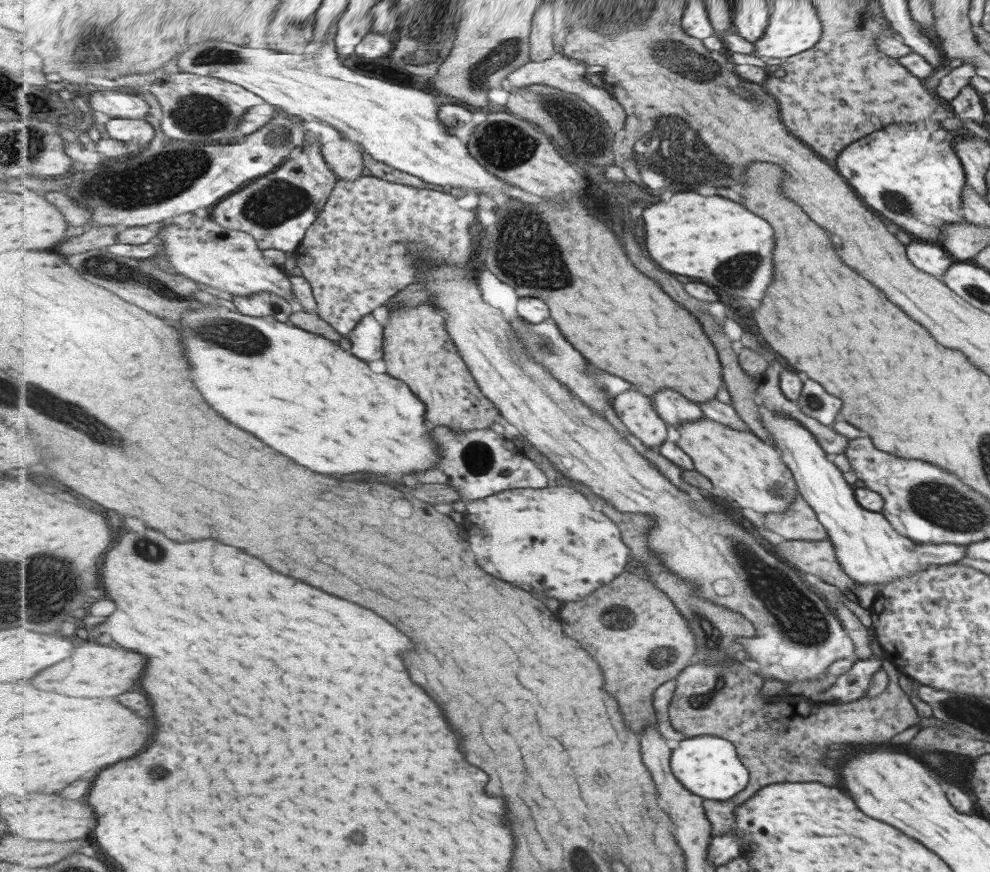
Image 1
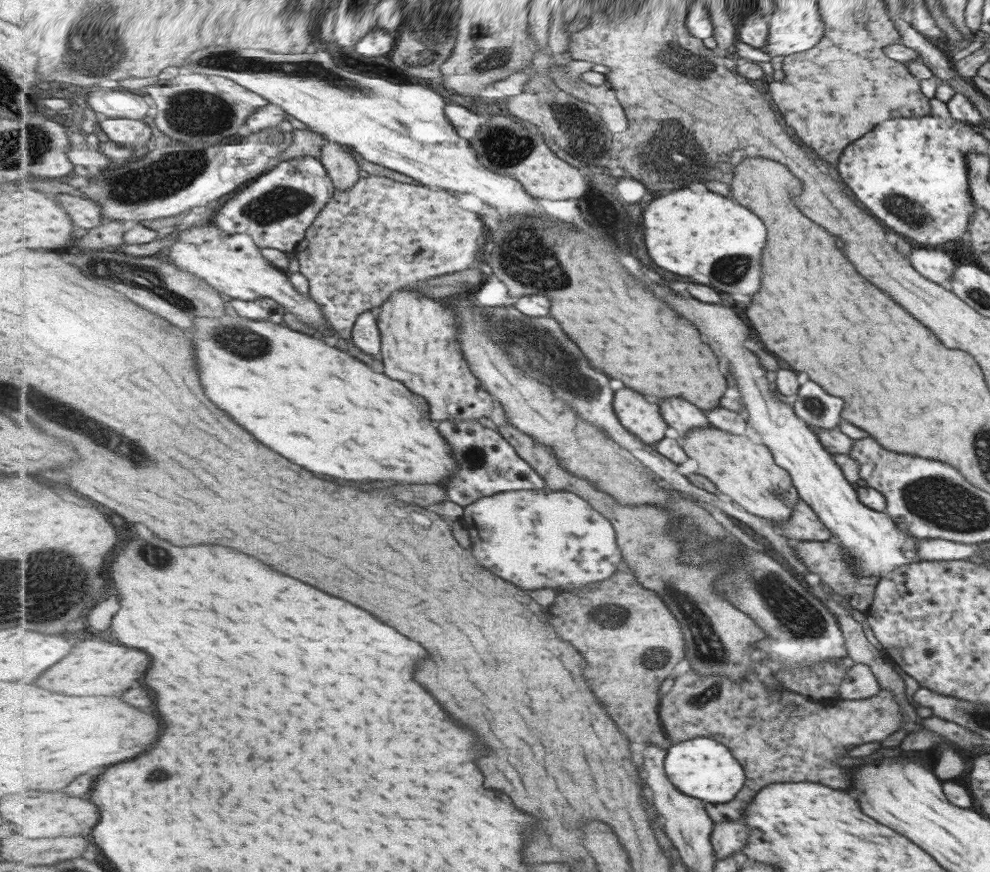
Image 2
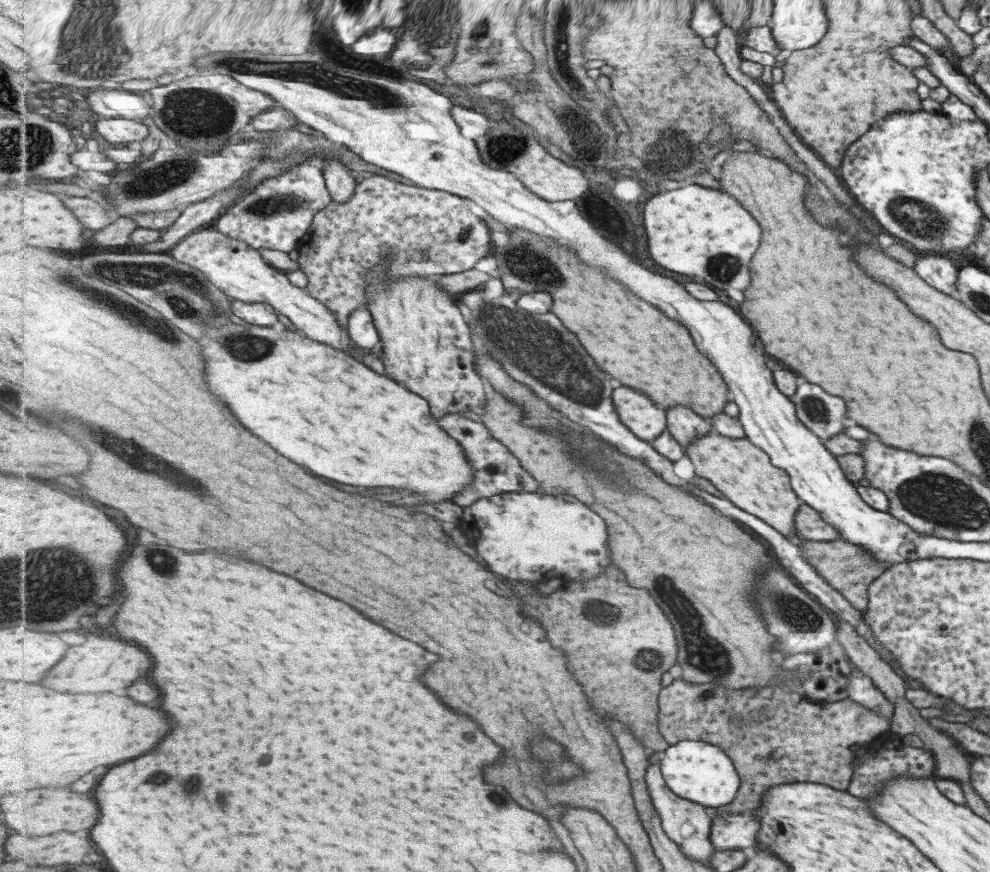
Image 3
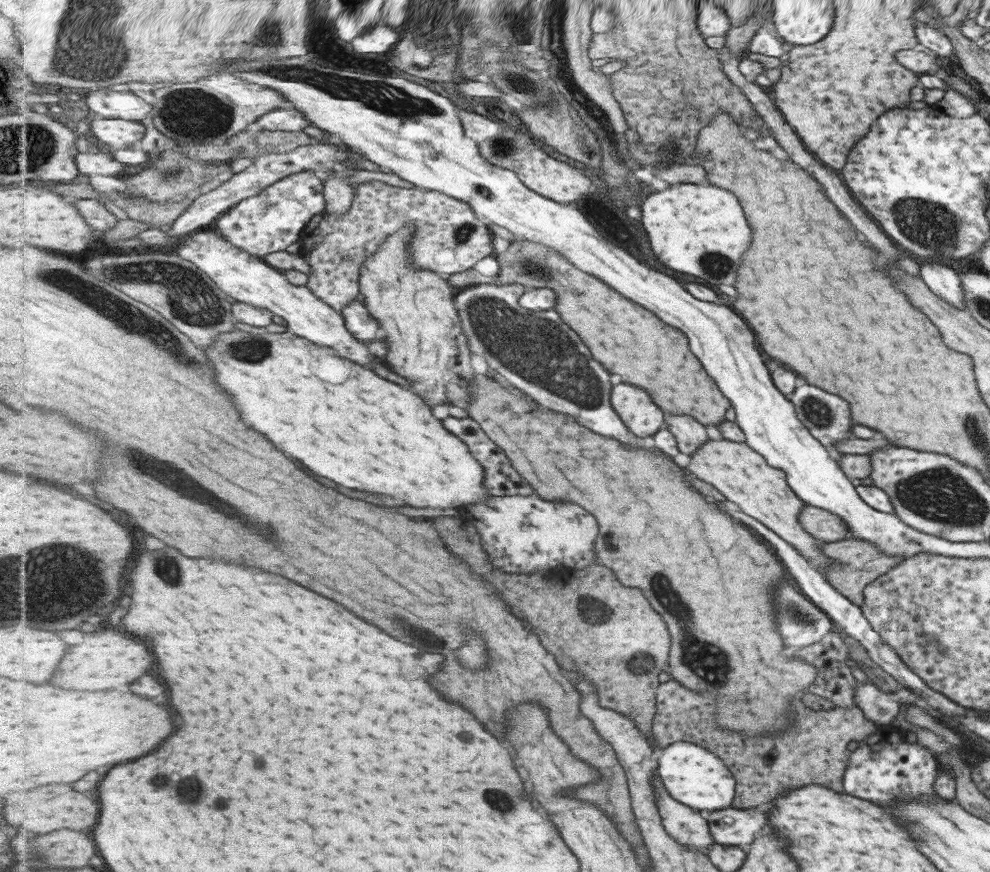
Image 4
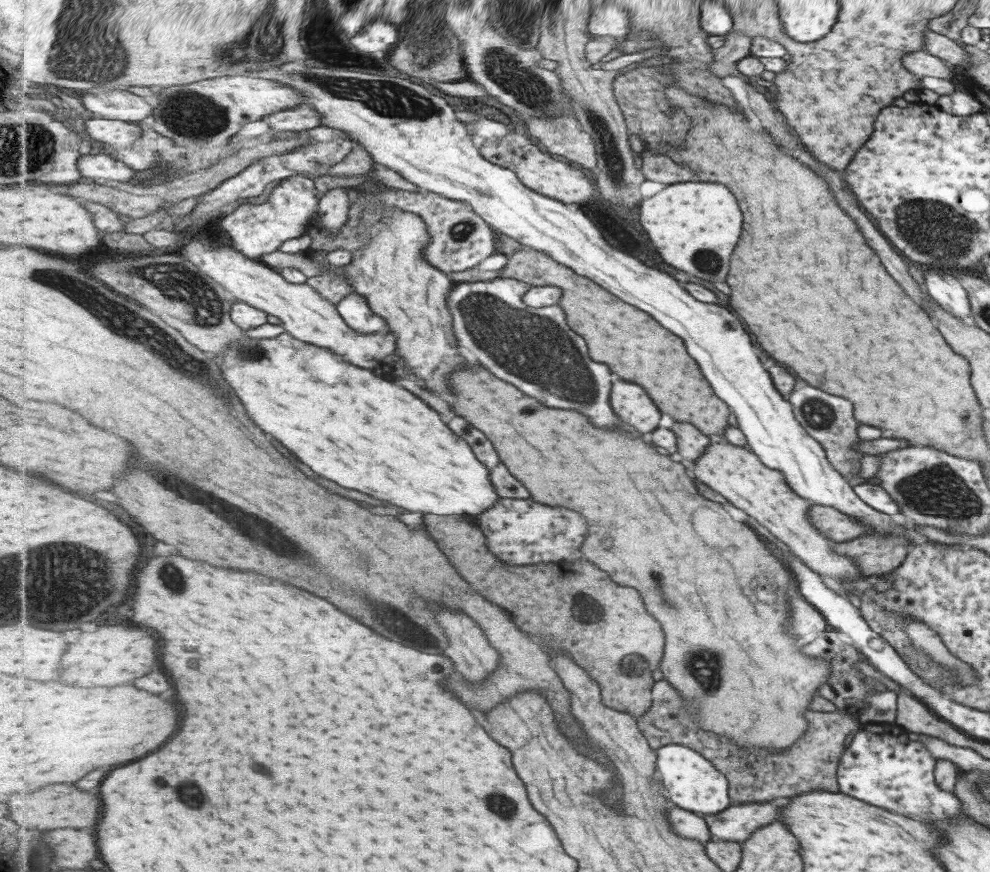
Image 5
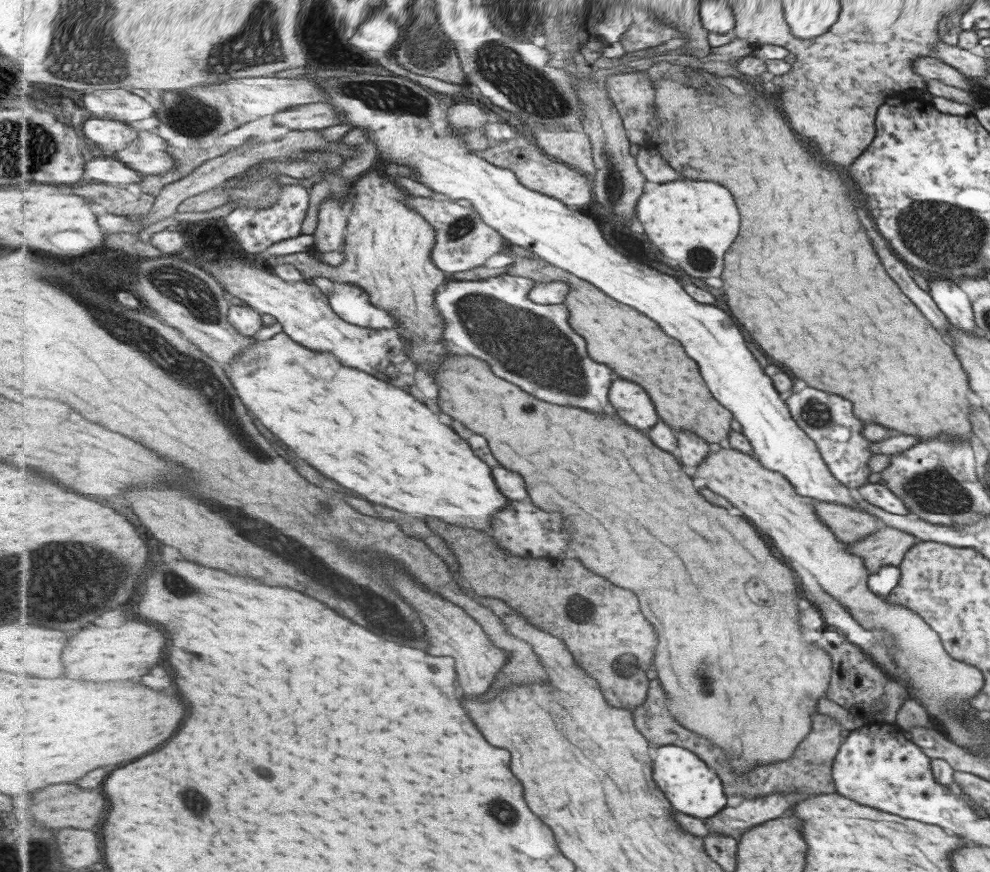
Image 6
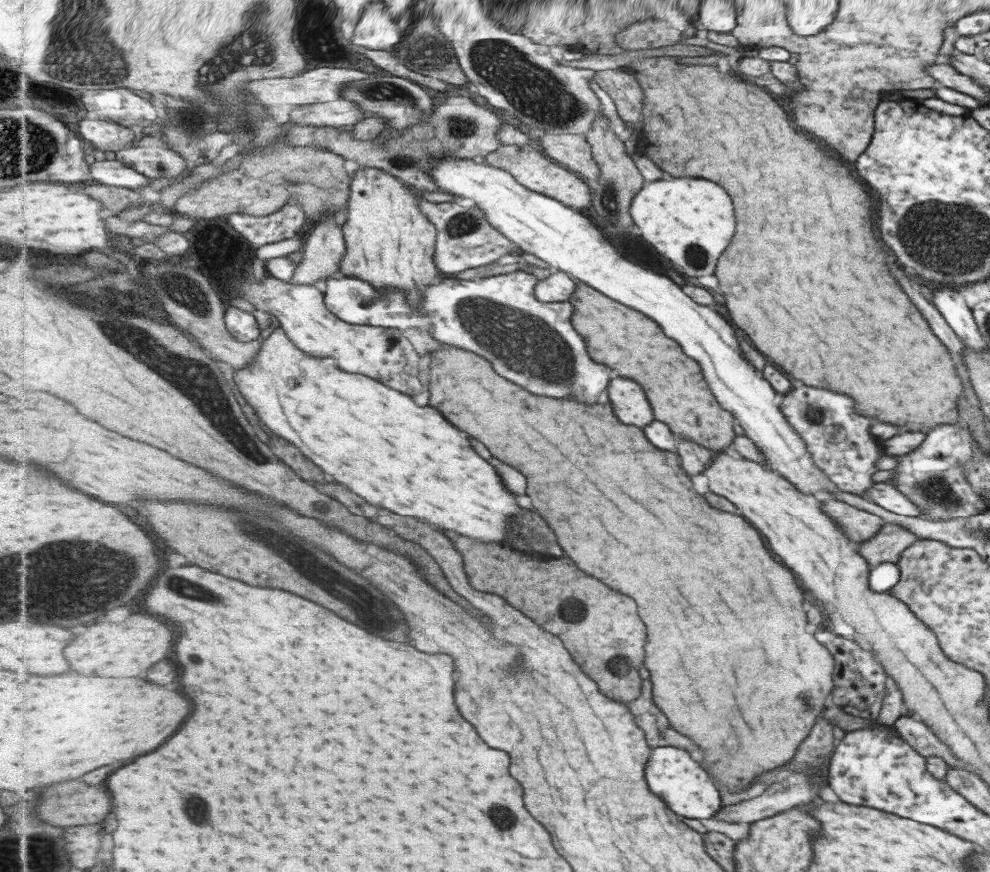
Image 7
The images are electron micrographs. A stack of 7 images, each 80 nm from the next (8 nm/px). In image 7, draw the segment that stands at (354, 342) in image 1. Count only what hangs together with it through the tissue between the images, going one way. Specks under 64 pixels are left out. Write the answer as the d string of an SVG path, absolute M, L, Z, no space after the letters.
M513 272L487 280L445 280L437 285L427 286L423 290L421 304L414 308L408 303L406 292L400 288L375 288L371 282L355 277L331 277L322 284L326 293L326 306L349 324L379 326L385 328L427 329L430 336L445 344L471 350L475 354L487 356L499 374L515 384L527 388L537 396L551 398L575 398L587 404L595 404L601 400L601 394L607 390L611 380L611 368L597 364L589 352L581 333L577 331L571 318L575 308L571 301L547 303L535 296L540 281L529 272Z

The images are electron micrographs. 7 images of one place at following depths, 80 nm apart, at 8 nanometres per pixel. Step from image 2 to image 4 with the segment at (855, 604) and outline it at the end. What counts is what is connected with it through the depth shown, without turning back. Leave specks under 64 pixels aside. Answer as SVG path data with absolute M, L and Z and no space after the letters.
M845 538L837 542L823 543L818 546L818 549L824 553L826 558L832 560L832 567L827 568L826 573L829 576L825 576L824 579L841 596L858 606L863 600L862 590L864 586L903 560L902 555L887 556L877 550L869 541L859 540L858 538Z

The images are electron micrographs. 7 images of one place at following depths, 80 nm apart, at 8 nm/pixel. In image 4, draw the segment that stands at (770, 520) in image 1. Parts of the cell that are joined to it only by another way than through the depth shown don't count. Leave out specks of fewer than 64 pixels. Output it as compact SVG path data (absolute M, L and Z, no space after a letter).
M809 505L803 508L803 528L807 528L811 536L823 543L852 538L850 532L846 530L846 524L838 516Z

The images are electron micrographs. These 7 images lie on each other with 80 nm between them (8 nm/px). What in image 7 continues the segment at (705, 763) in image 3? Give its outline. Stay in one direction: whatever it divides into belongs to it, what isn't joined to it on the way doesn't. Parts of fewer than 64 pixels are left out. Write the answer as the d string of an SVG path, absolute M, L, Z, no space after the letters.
M663 746L663 748L653 748L652 756L647 764L647 780L651 784L651 790L659 796L663 796L663 800L667 800L667 804L681 814L679 816L694 818L711 818L719 806L719 792L713 784L713 778L695 762L691 760L691 756L687 752L683 752L681 748L673 748L673 746Z

